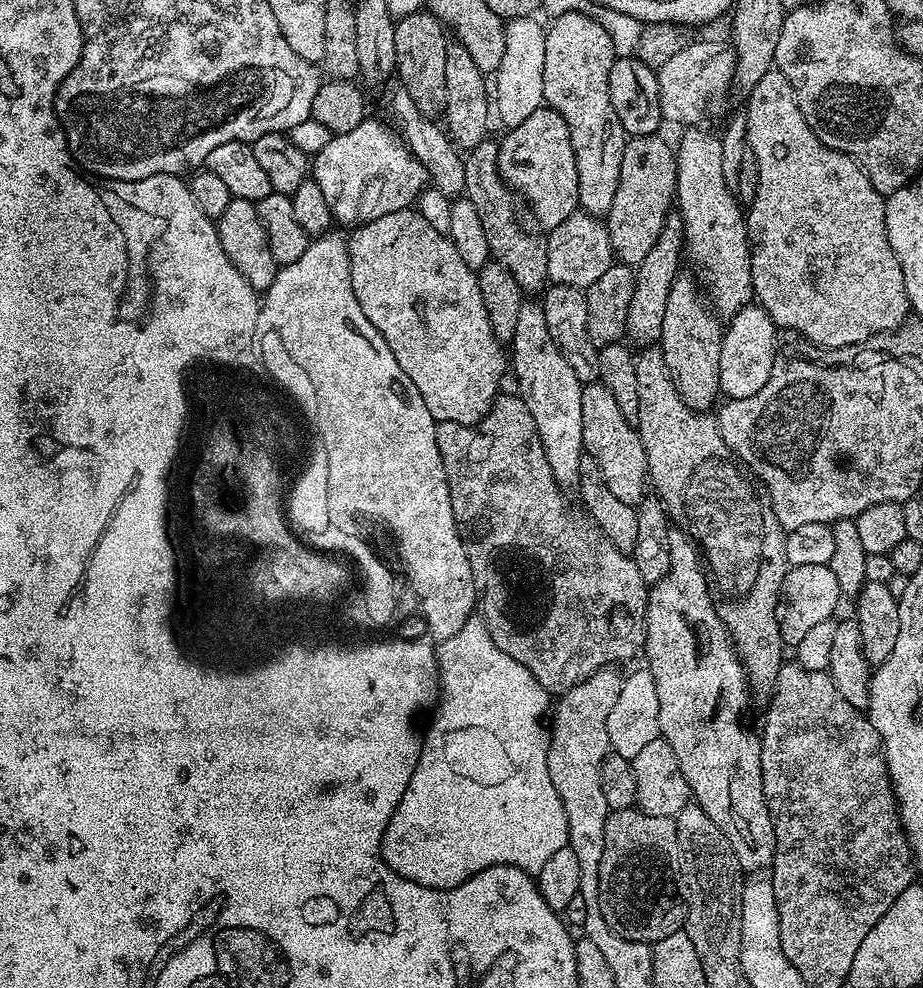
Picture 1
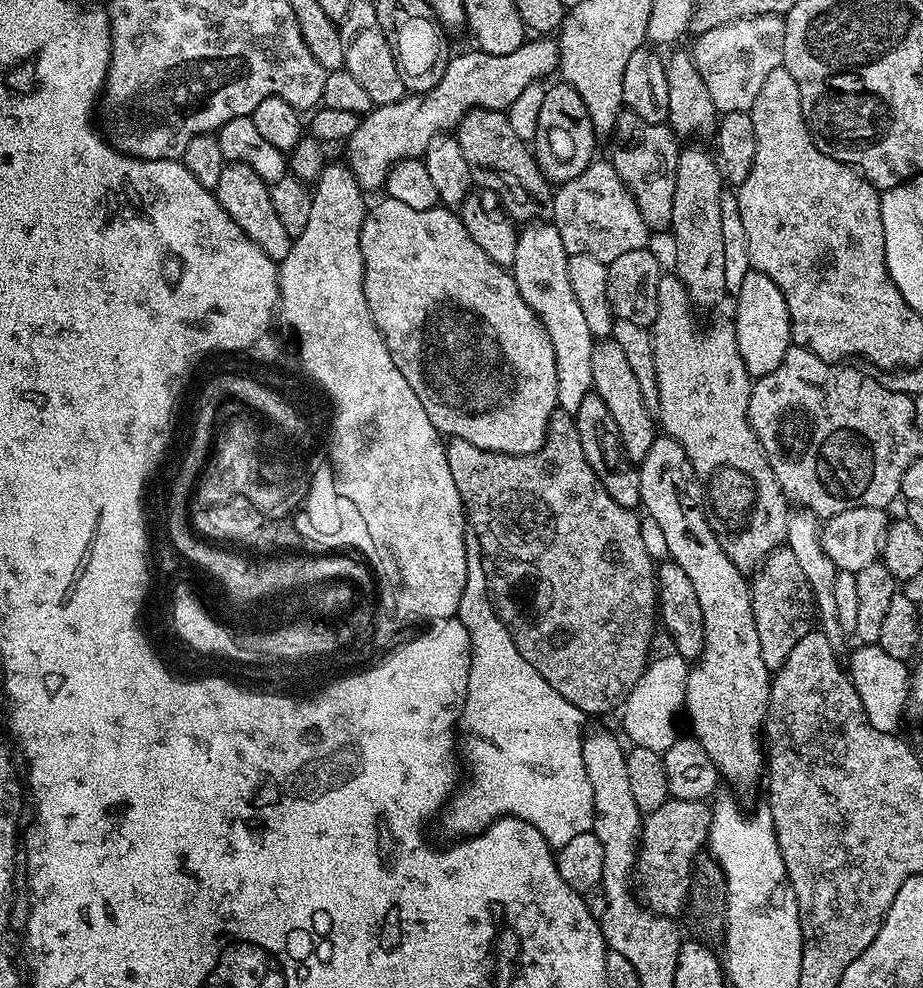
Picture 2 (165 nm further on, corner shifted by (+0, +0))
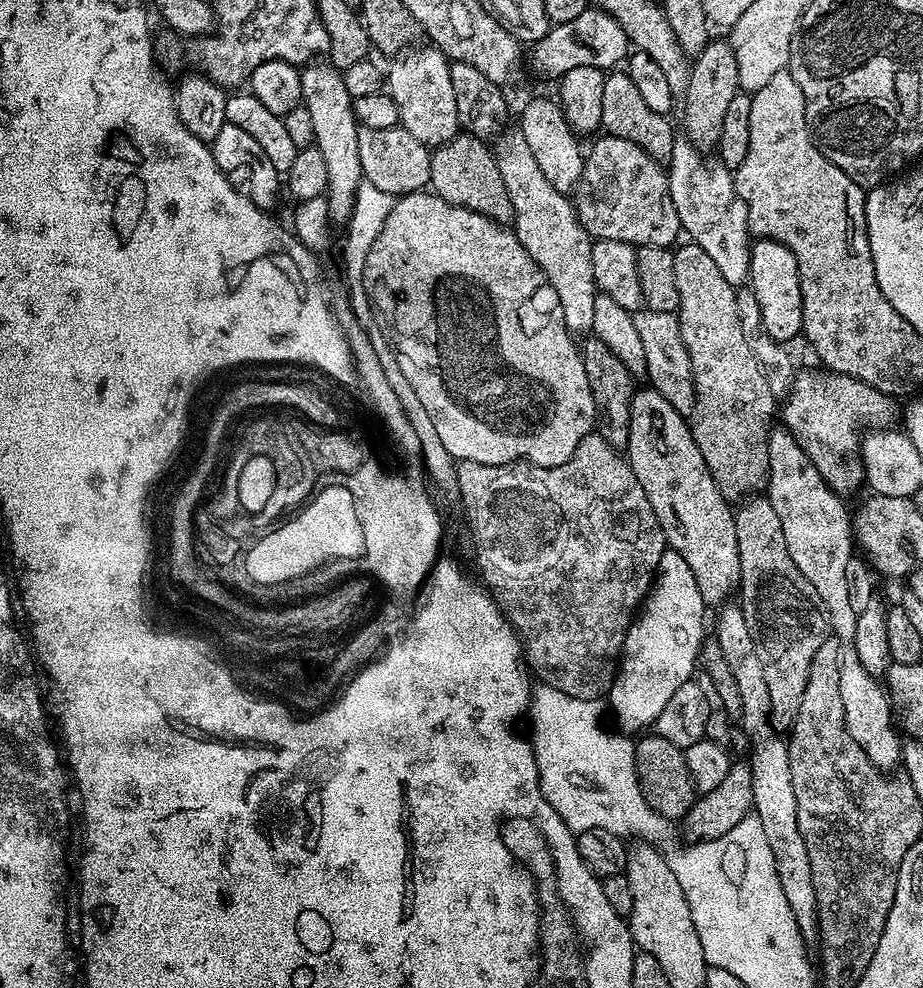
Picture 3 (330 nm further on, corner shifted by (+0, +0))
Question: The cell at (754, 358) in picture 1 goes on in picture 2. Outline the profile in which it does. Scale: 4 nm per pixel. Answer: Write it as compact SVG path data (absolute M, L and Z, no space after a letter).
M750 270L742 282L742 290L735 293L734 300L736 345L749 376L759 378L778 370L782 358L786 358L786 350L793 347L792 319L790 310L786 310L786 298L782 298L782 290L778 290L778 286L774 286L766 274Z

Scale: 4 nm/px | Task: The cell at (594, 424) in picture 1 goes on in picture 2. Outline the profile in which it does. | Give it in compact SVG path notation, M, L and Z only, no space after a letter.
M610 338L593 343L590 354L590 370L592 371L592 387L595 395L606 402L606 410L610 410L610 418L614 418L614 426L618 426L620 447L624 449L629 461L639 462L646 458L650 446L656 441L658 424L650 413L650 405L642 398L642 390L638 386L638 378L634 378L634 370L630 370L630 362L626 362L626 354L622 346Z

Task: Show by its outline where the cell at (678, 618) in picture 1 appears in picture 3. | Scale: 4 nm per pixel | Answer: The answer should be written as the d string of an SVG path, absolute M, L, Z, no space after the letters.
M651 386L643 387L637 387L633 391L630 402L626 449L628 465L634 470L638 482L642 482L646 498L650 498L650 506L658 518L658 526L662 526L667 547L682 554L690 570L694 570L694 578L698 582L705 605L719 605L729 599L728 591L731 588L733 591L740 582L740 555L733 505L724 499L719 486L714 482L702 458L702 450L698 450L692 436L689 421L682 414L678 414L678 410L674 410L674 406L670 406L670 402L666 402L666 398L658 394L658 390Z

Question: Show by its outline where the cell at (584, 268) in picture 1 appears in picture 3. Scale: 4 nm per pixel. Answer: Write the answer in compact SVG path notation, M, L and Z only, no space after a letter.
M607 134L601 137L601 140L593 142L592 149L587 149L584 169L574 189L574 207L580 224L587 230L588 235L596 240L626 242L636 248L646 246L672 248L677 243L676 235L681 235L682 229L678 210L674 210L674 202L670 198L668 173L662 167L661 161L646 154L642 146L626 142L626 138Z

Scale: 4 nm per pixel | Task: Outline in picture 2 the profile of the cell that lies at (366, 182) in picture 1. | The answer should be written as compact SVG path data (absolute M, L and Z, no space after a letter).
M552 38L529 39L514 54L486 54L479 50L453 55L446 70L434 86L423 94L408 94L393 104L373 107L361 119L358 130L346 141L348 169L354 174L365 193L383 189L388 183L390 170L403 160L423 157L432 139L440 133L451 133L460 119L473 108L489 108L504 112L526 90L526 86L543 81L560 67L560 50Z

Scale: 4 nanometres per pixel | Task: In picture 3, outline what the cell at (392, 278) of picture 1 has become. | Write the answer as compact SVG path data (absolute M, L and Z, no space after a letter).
M431 190L411 192L408 196L399 197L393 203L378 238L374 238L370 252L366 254L364 293L368 295L377 326L390 342L398 358L398 366L402 366L402 374L406 374L406 382L410 382L414 394L418 394L422 407L428 411L438 429L438 439L442 446L446 446L446 454L450 454L453 460L483 464L527 462L537 464L539 468L553 468L569 460L578 442L593 431L596 424L594 394L590 390L590 378L586 378L586 366L580 357L580 348L572 341L575 340L573 333L569 332L562 318L562 302L558 302L554 286L550 286L546 274L534 262L534 258L530 258L522 242L518 242L511 227L494 222L469 208L446 202Z

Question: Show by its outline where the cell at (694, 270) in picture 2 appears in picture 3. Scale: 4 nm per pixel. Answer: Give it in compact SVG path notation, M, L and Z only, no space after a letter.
M709 39L703 50L696 53L690 64L688 85L682 93L684 100L684 132L683 135L698 149L715 149L720 142L722 118L730 102L738 94L740 79L736 59L732 53L731 43L727 39Z

